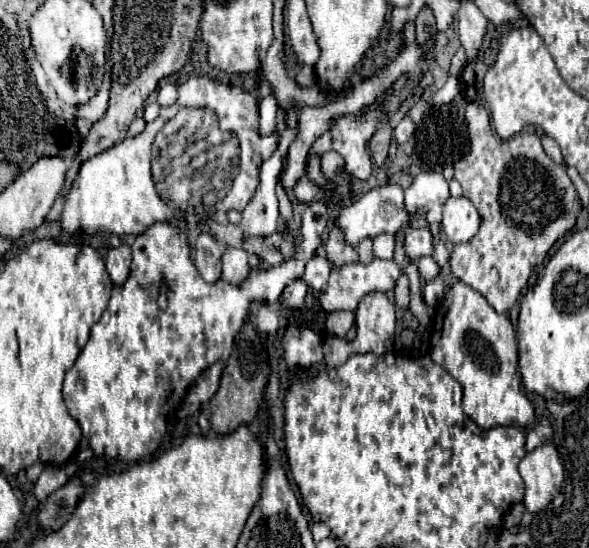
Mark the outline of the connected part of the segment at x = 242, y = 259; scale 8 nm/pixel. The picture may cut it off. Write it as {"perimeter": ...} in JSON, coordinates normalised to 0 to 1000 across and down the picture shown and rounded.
{"perimeter":[[[387,449],[377,464],[377,507],[387,518],[414,518],[414,511],[421,511],[424,493],[418,485],[418,460],[411,453],[394,453]]]}

